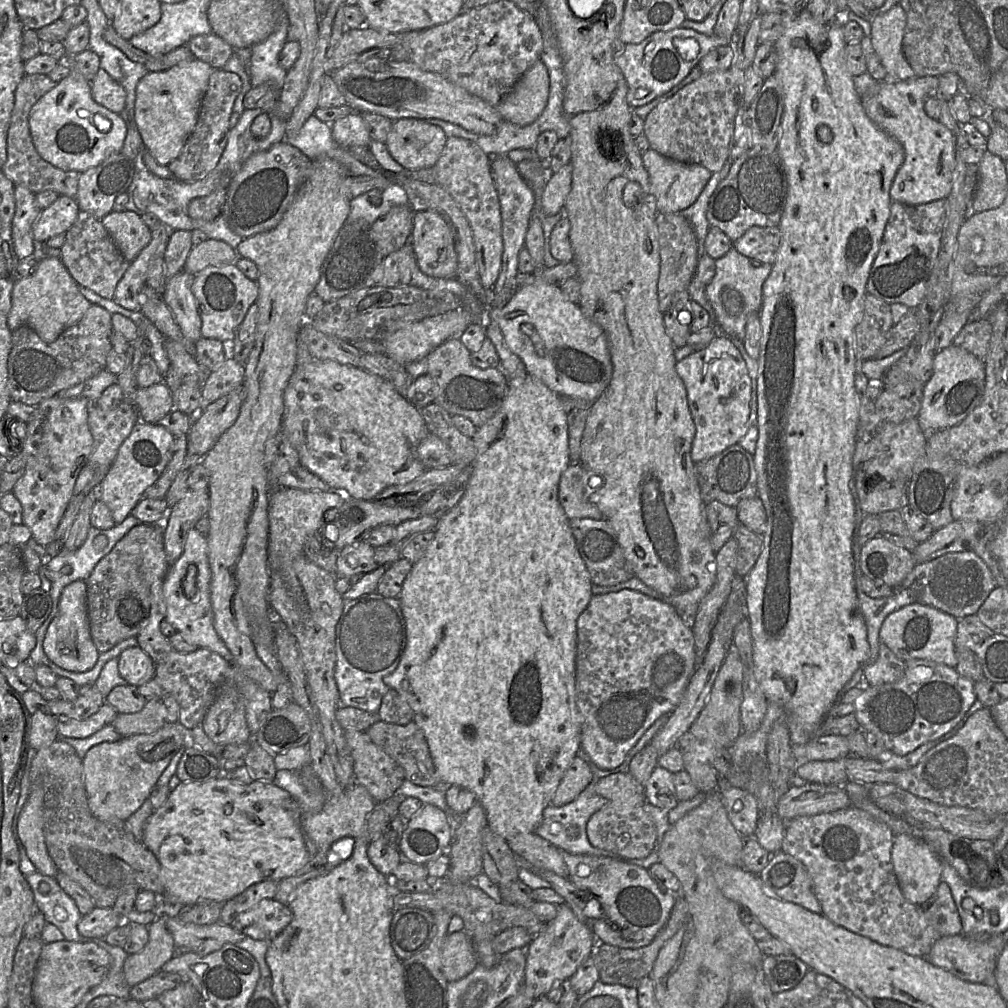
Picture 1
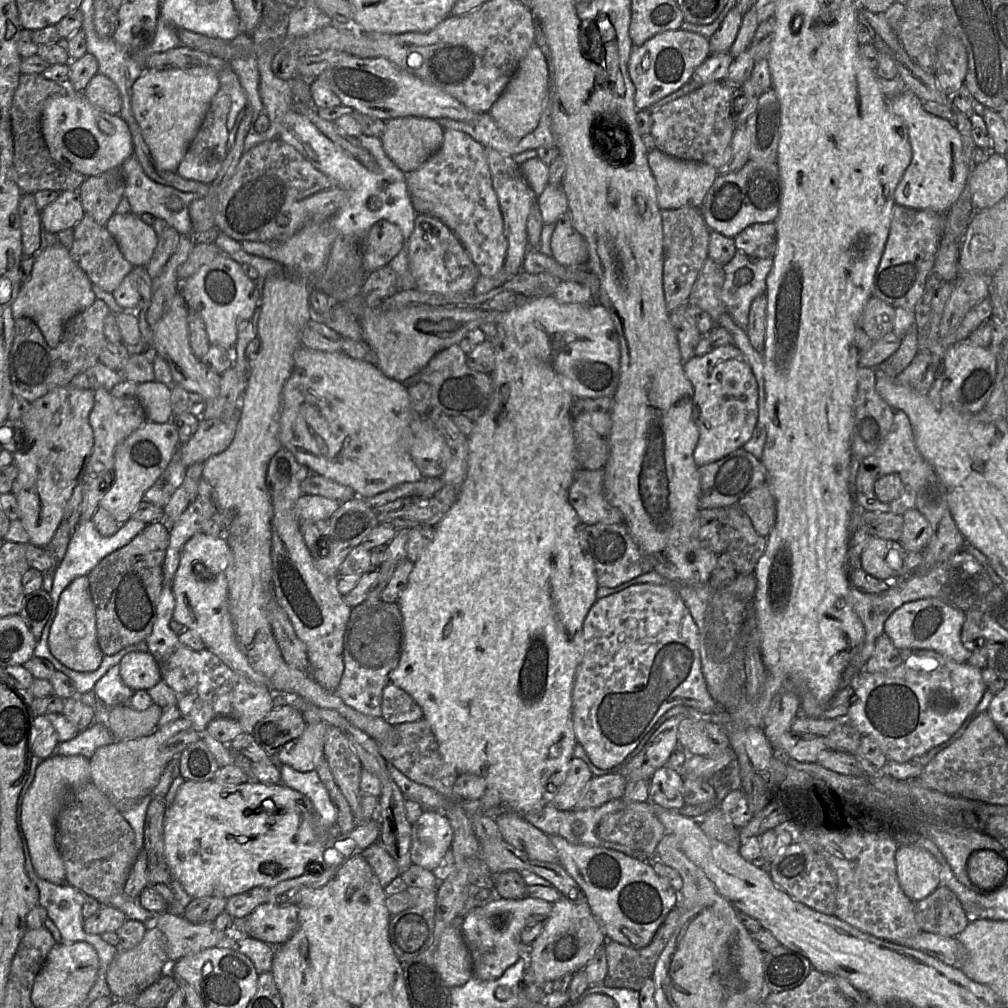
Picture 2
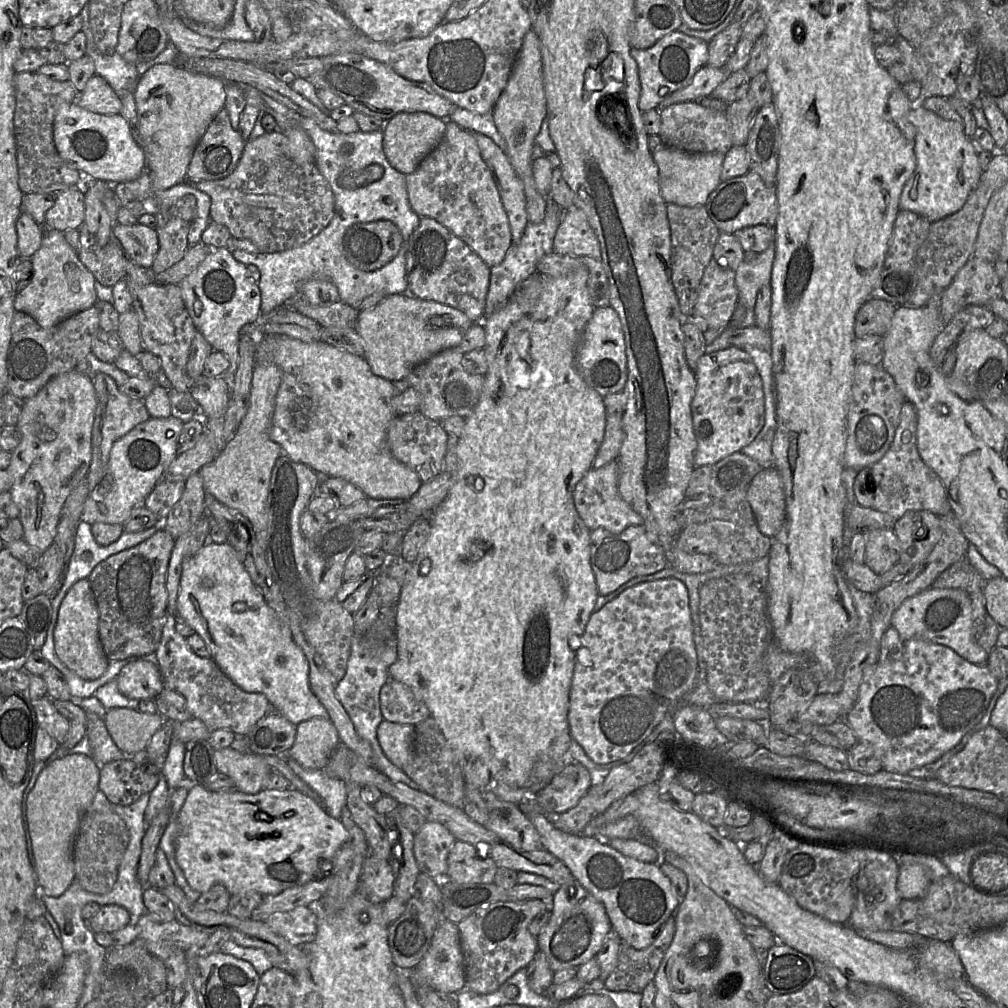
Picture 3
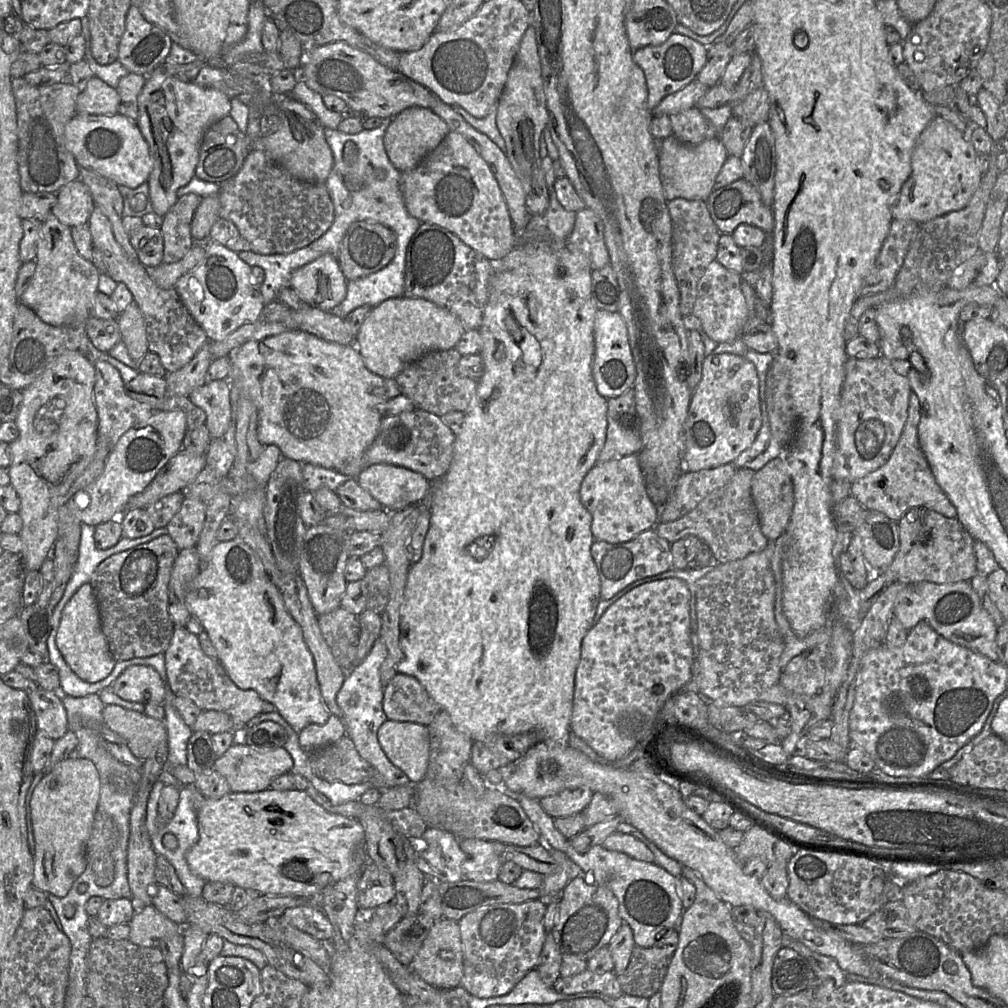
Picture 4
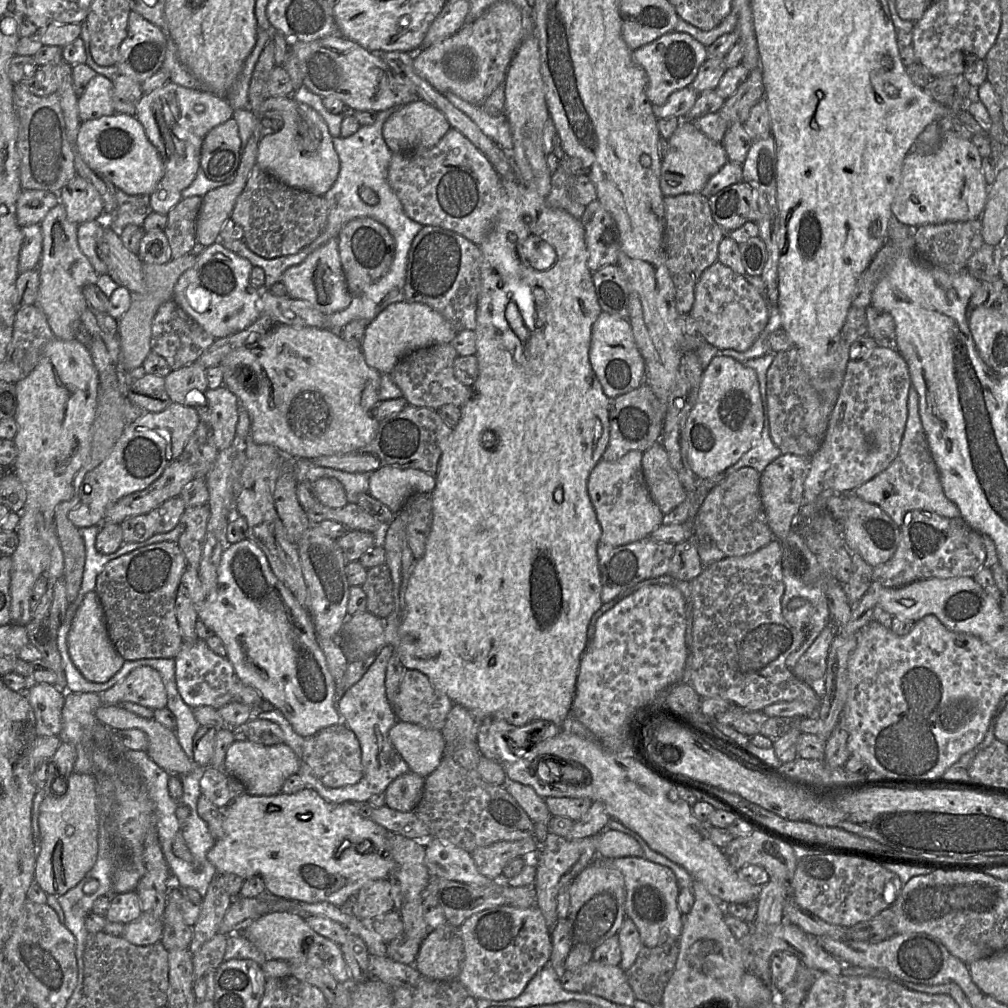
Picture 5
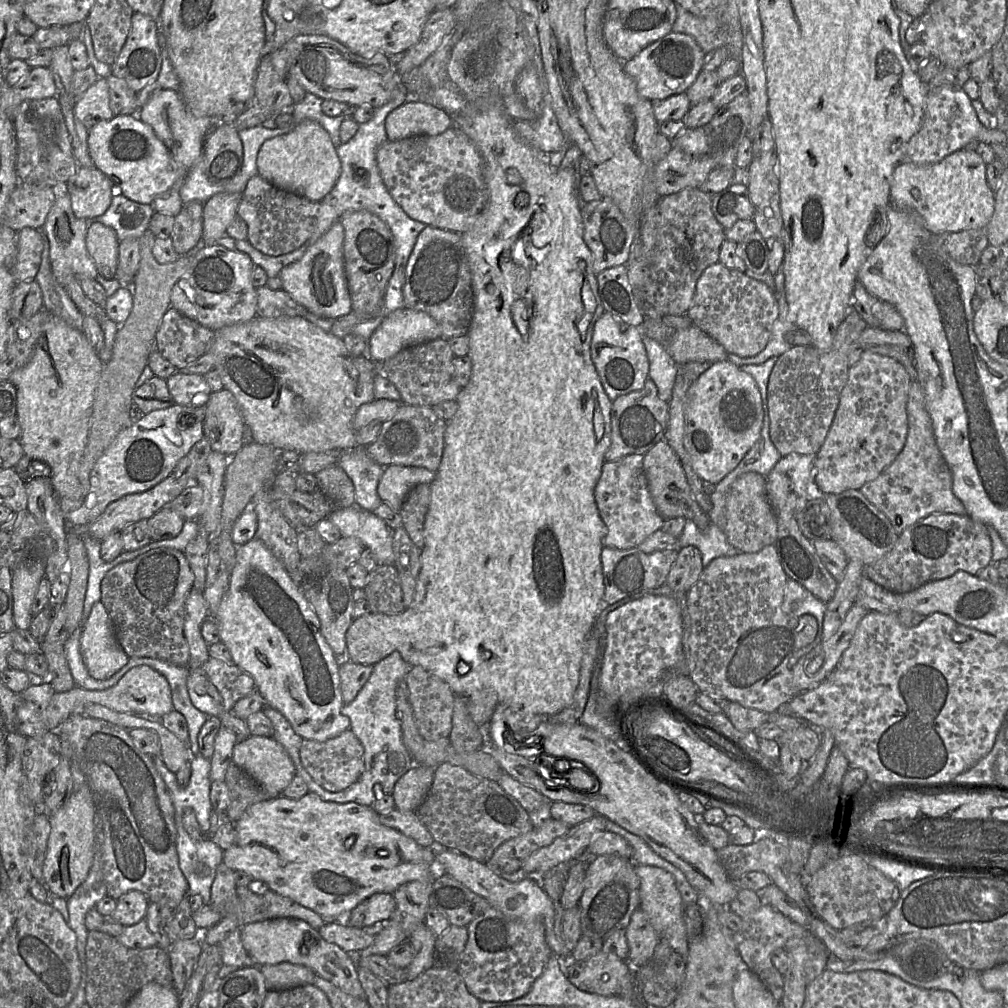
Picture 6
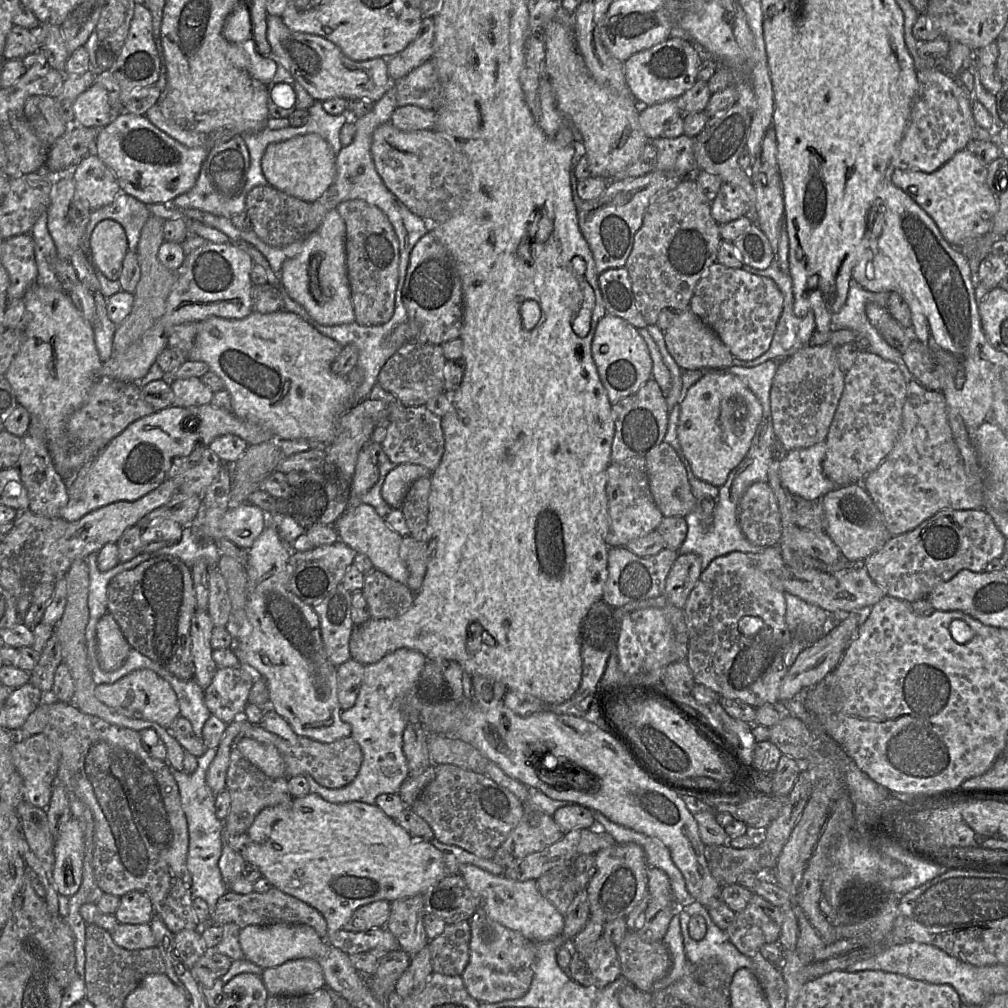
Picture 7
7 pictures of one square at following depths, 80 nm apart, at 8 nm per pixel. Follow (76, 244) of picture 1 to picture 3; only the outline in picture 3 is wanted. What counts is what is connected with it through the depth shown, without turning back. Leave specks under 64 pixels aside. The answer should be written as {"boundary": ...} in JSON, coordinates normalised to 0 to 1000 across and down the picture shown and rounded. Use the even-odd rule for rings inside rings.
{"boundary":[[[81,222],[78,226],[76,226],[78,231],[78,240],[79,240],[79,248],[76,251],[78,258],[81,262],[92,272],[95,279],[102,284],[112,285],[117,279],[121,277],[125,277],[126,275],[126,259],[121,248],[121,245],[118,239],[111,233],[110,228],[110,236],[109,239],[104,243],[99,243],[94,234],[90,232],[85,224],[85,222]]]}

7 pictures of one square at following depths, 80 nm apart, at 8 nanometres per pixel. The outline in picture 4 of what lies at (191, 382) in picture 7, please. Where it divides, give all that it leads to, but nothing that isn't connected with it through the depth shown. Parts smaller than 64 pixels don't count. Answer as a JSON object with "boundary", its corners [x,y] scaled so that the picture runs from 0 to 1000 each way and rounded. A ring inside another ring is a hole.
{"boundary":[[[208,339],[201,343],[182,365],[166,370],[164,373],[166,392],[187,394],[191,387],[204,380],[204,369],[210,359],[207,345]]]}

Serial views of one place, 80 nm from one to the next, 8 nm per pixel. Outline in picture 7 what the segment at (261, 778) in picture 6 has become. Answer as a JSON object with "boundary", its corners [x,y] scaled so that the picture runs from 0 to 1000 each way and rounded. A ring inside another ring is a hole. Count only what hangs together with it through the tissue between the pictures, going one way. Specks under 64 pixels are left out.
{"boundary":[[[240,731],[233,741],[265,770],[269,772],[284,770],[283,757],[272,740]]]}

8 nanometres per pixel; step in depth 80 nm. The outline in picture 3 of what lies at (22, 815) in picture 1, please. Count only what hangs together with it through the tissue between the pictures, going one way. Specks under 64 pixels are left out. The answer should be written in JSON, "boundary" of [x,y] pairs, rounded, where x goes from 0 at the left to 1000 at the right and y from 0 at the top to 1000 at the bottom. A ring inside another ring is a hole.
{"boundary":[[[83,748],[48,753],[33,782],[23,794],[23,819],[26,834],[31,833],[39,886],[60,889],[74,872],[72,836],[79,813],[98,784],[99,759]]]}

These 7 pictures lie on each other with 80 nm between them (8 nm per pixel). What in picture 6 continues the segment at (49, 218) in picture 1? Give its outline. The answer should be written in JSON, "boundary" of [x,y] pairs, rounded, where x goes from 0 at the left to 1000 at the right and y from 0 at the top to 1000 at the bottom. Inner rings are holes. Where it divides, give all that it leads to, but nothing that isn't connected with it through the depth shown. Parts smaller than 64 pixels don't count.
{"boundary":[[[79,165],[61,187],[68,192],[73,213],[80,217],[102,213],[116,189],[112,180],[101,170]]]}

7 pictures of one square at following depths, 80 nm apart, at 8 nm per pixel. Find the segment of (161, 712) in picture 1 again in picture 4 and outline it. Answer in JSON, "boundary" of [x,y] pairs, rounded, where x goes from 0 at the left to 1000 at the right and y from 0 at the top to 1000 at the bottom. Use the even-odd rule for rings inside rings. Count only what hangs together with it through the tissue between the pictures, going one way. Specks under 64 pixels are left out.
{"boundary":[[[105,699],[101,705],[104,719],[125,735],[131,748],[139,753],[152,750],[160,736],[167,738],[164,712],[157,714],[117,699]]]}

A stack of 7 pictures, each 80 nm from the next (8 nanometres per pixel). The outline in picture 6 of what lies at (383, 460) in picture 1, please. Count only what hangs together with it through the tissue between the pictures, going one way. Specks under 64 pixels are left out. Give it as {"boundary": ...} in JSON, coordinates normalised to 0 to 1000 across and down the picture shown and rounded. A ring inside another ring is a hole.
{"boundary":[[[300,313],[260,315],[252,314],[245,319],[222,323],[212,329],[212,336],[206,348],[213,355],[212,366],[217,370],[221,383],[233,394],[244,424],[250,429],[250,438],[257,440],[269,441],[276,446],[292,446],[296,449],[322,448],[328,446],[347,446],[354,442],[364,442],[371,438],[377,429],[377,419],[368,419],[364,423],[351,427],[349,417],[354,406],[361,400],[371,397],[371,375],[375,370],[373,361],[366,354],[349,353],[342,344],[341,338],[322,329]],[[387,461],[376,476],[374,489],[381,499],[396,508],[407,486],[418,479],[427,481],[432,471],[433,468],[421,463]]]}

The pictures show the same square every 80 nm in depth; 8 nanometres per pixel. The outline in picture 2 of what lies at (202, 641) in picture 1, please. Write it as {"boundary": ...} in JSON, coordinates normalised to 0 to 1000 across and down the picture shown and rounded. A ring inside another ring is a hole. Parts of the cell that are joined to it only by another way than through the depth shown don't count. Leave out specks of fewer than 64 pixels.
{"boundary":[[[198,527],[183,541],[178,563],[170,578],[174,592],[171,614],[197,629],[204,643],[221,658],[246,675],[266,681],[263,671],[254,667],[238,645],[226,600],[226,577],[223,566],[228,559],[229,546],[222,532],[213,533]]]}

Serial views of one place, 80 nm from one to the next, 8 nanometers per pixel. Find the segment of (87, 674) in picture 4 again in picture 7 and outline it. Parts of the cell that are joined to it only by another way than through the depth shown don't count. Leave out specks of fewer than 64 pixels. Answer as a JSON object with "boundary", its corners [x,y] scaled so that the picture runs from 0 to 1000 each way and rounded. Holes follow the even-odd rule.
{"boundary":[[[102,610],[95,621],[96,653],[102,666],[119,663],[125,656],[130,641],[111,610]]]}

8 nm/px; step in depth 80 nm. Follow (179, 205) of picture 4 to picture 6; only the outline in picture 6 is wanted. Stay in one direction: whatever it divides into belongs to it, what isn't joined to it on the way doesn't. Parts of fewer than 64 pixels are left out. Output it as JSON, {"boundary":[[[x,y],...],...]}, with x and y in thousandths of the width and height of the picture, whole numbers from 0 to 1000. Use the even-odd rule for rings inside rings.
{"boundary":[[[197,199],[182,202],[179,211],[173,215],[169,235],[178,254],[185,253],[200,237],[201,203]]]}

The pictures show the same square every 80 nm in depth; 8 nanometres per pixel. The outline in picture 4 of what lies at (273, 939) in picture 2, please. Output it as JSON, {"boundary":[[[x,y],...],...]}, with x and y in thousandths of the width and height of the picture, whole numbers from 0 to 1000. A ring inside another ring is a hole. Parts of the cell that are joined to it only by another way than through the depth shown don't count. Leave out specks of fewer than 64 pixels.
{"boundary":[[[315,899],[288,900],[277,912],[278,916],[292,919],[319,934],[330,934],[333,928],[331,919]]]}

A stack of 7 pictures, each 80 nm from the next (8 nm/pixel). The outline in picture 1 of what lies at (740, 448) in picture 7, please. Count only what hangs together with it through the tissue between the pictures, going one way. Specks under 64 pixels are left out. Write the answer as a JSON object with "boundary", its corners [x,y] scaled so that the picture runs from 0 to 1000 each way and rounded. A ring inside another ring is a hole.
{"boundary":[[[711,331],[699,345],[673,358],[670,365],[680,382],[690,425],[687,457],[703,455],[733,440],[743,425],[746,377],[740,358],[726,336],[720,331]]]}

